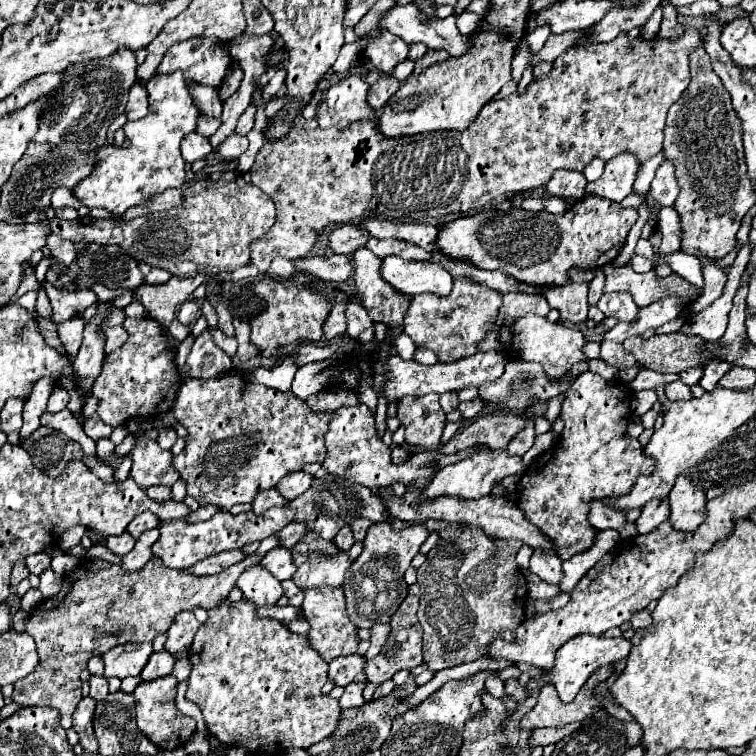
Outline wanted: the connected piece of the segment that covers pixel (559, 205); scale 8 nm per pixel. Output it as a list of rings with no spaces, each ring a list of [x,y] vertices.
[[[546,197],[544,199],[544,211],[558,215],[558,213],[564,213],[564,209],[568,209],[568,207],[560,197]]]

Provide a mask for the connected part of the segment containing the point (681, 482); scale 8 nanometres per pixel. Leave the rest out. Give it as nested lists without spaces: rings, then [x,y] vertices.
[[[676,479],[670,495],[670,525],[676,531],[692,531],[704,521],[704,505],[706,495],[700,487],[694,487],[690,479]]]

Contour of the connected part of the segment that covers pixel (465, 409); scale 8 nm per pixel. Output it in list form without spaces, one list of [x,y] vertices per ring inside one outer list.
[[[480,399],[466,401],[466,403],[460,403],[460,405],[458,405],[458,411],[462,413],[462,417],[464,417],[466,421],[470,421],[470,419],[478,417],[478,413],[480,413],[482,409],[484,409],[484,405],[482,405],[482,401],[480,401]]]

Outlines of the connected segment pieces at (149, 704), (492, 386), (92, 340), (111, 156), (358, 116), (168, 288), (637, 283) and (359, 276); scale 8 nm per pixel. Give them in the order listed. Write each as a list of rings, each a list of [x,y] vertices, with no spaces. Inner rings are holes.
[[[166,675],[166,677],[154,679],[154,681],[142,681],[132,693],[134,701],[136,701],[136,723],[138,723],[138,729],[152,743],[156,743],[158,749],[176,749],[176,747],[184,745],[196,731],[196,721],[192,717],[182,715],[178,711],[178,707],[174,705],[176,685],[178,685],[178,681],[172,675]]]
[[[508,361],[506,371],[496,381],[482,383],[478,387],[480,399],[488,403],[504,401],[510,411],[524,413],[528,401],[536,397],[538,401],[548,401],[568,389],[570,383],[558,383],[554,379],[544,379],[540,363],[528,361]]]
[[[100,301],[98,303],[96,315],[86,323],[80,351],[74,357],[74,371],[78,371],[78,375],[84,375],[84,383],[80,383],[80,389],[86,393],[90,393],[92,381],[100,373],[104,357],[106,357],[106,353],[104,353],[106,337],[102,333],[102,325],[104,325],[106,317],[110,315],[112,307],[114,307],[112,301]]]
[[[180,71],[156,75],[156,79],[146,83],[146,89],[150,95],[150,113],[138,121],[128,121],[122,127],[128,147],[114,143],[100,147],[92,173],[74,189],[76,199],[88,209],[104,207],[112,215],[122,217],[126,209],[148,203],[148,199],[170,187],[180,189],[184,185],[184,159],[180,155],[180,143],[196,129],[200,111],[194,105]]]
[[[352,73],[326,89],[322,101],[318,103],[318,125],[322,129],[346,129],[350,123],[374,119],[376,111],[368,105],[366,99],[368,87],[370,85],[358,73]]]
[[[196,275],[188,279],[172,277],[162,285],[140,285],[134,291],[134,301],[142,303],[150,317],[160,323],[162,329],[168,329],[172,319],[176,317],[176,307],[180,307],[190,293],[204,281],[206,275]]]
[[[612,265],[604,267],[606,273],[606,285],[604,293],[618,293],[626,291],[634,297],[638,307],[648,307],[656,301],[676,297],[684,303],[682,309],[688,309],[698,299],[698,289],[678,277],[676,273],[670,273],[666,277],[658,277],[656,271],[648,273],[636,273],[630,269],[630,265],[624,265],[620,269],[612,269]]]
[[[366,247],[352,255],[356,301],[368,311],[372,321],[382,321],[388,327],[402,327],[404,315],[410,307],[410,297],[400,295],[390,283],[382,279],[382,261]]]

